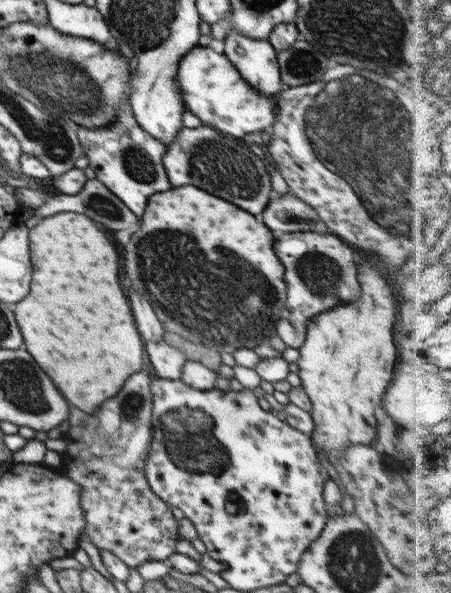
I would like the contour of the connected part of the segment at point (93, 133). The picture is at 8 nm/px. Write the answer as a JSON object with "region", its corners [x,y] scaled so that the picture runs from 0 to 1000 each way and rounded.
{"region":[[[286,165],[268,177],[259,192],[264,201],[246,211],[202,219],[169,211],[169,224],[213,300],[264,332],[297,363],[313,366],[339,325],[379,319],[366,285],[357,278],[357,268],[370,258],[370,245],[355,241],[350,234],[339,234],[326,221],[308,214]]]}

